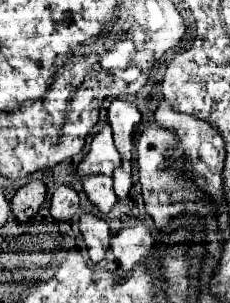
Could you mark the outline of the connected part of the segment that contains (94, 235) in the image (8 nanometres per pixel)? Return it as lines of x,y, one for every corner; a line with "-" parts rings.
82,214
80,216
80,232
84,236
84,242
88,246
90,260
98,264
104,258
106,248
110,246
110,226
106,220
94,216
94,214

